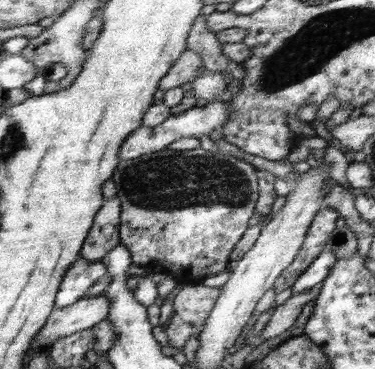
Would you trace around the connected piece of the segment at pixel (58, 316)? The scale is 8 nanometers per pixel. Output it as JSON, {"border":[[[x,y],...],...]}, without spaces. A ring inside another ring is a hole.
{"border":[[[100,294],[87,297],[65,308],[57,308],[48,317],[48,322],[41,329],[41,336],[33,340],[34,350],[31,352],[46,352],[53,341],[67,337],[77,332],[85,332],[95,328],[107,320],[112,302],[109,297]]]}

